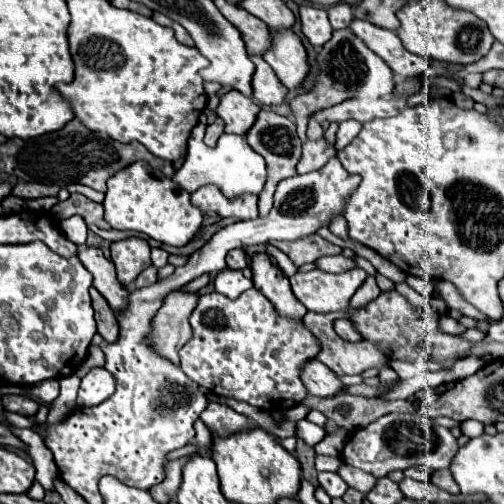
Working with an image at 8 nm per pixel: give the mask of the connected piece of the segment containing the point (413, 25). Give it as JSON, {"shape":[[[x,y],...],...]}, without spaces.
{"shape":[[[413,1],[407,3],[407,7],[403,7],[397,13],[397,17],[401,21],[401,29],[397,31],[397,35],[403,41],[405,49],[415,55],[437,59],[443,63],[455,65],[477,63],[481,57],[489,53],[495,41],[481,19],[477,19],[469,11],[453,9],[445,1]]]}

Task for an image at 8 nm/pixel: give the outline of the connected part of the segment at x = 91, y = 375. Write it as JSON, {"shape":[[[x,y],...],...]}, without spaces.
{"shape":[[[91,369],[83,379],[77,395],[79,407],[93,407],[109,399],[115,391],[115,377],[107,369]]]}

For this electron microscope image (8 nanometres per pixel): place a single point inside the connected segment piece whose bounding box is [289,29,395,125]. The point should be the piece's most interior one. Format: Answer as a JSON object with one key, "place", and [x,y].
{"place":[347,68]}

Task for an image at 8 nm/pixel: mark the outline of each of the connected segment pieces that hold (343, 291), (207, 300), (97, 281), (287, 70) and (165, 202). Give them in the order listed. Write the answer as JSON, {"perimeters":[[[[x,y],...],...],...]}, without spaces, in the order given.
{"perimeters":[[[[359,267],[345,273],[327,273],[313,269],[307,273],[293,275],[291,289],[295,297],[309,309],[317,313],[343,311],[349,307],[349,299],[357,287],[367,279],[367,273]]],[[[249,289],[237,299],[229,299],[217,291],[201,295],[193,315],[189,317],[189,323],[193,329],[193,337],[179,351],[181,369],[201,387],[219,397],[233,397],[269,413],[287,411],[287,407],[295,407],[305,397],[309,397],[309,391],[301,381],[301,369],[307,361],[317,357],[317,353],[321,351],[321,343],[305,327],[303,321],[279,315],[273,303],[257,289]]],[[[85,247],[77,251],[79,261],[87,267],[87,271],[93,275],[93,287],[105,297],[109,307],[119,313],[127,307],[129,291],[117,281],[115,265],[105,259],[103,251],[99,247]]],[[[291,29],[271,31],[271,49],[263,53],[263,59],[287,89],[301,85],[309,71],[305,47]]],[[[137,161],[123,171],[115,173],[107,181],[107,195],[105,195],[105,221],[119,231],[137,231],[143,233],[159,243],[183,247],[187,245],[203,223],[203,211],[193,207],[191,193],[183,187],[177,187],[169,177],[161,171],[153,169],[145,161]]]]}

